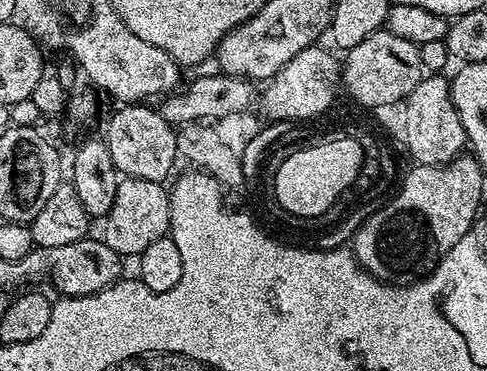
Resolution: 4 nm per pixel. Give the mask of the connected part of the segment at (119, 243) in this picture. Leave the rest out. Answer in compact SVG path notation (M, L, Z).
M122 178L119 179L116 199L112 202L112 210L104 217L106 233L104 239L116 254L123 258L136 258L144 250L148 250L151 242L156 238L167 235L171 231L172 221L170 219L170 193L165 183L157 180L145 180L144 178Z

